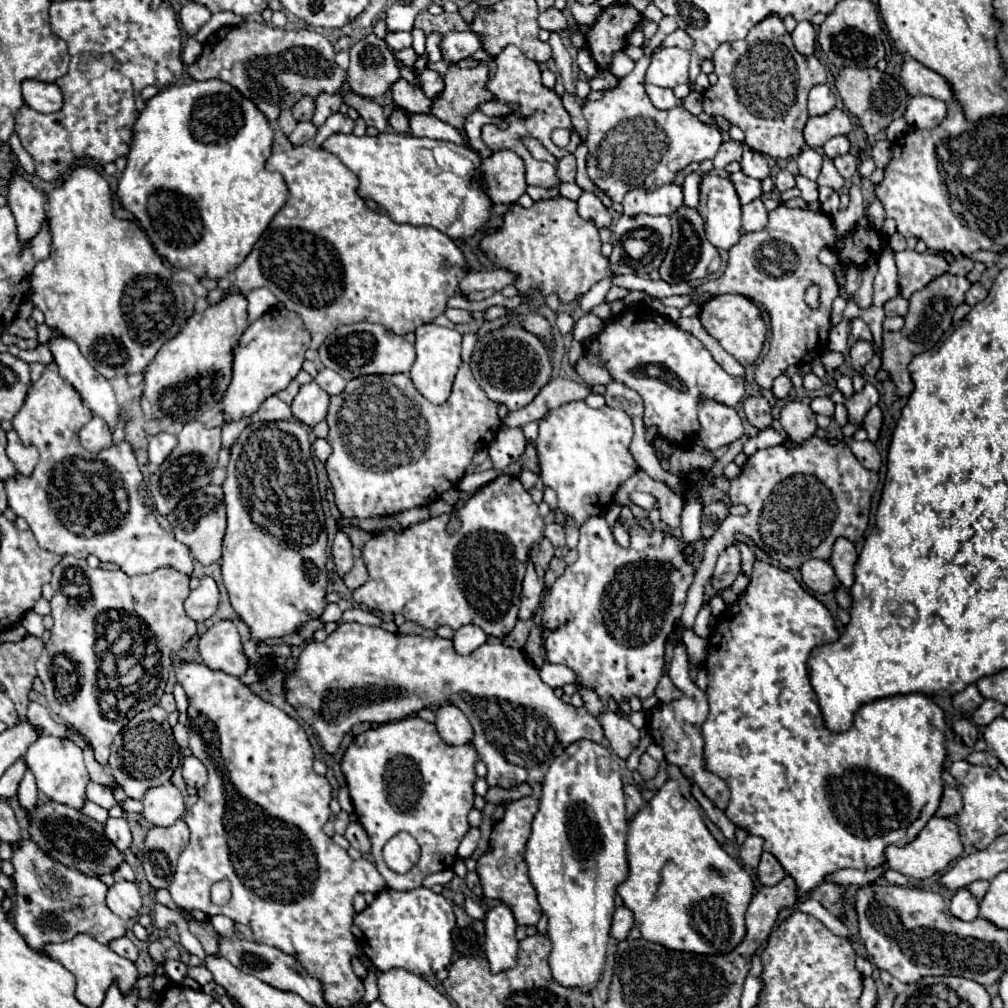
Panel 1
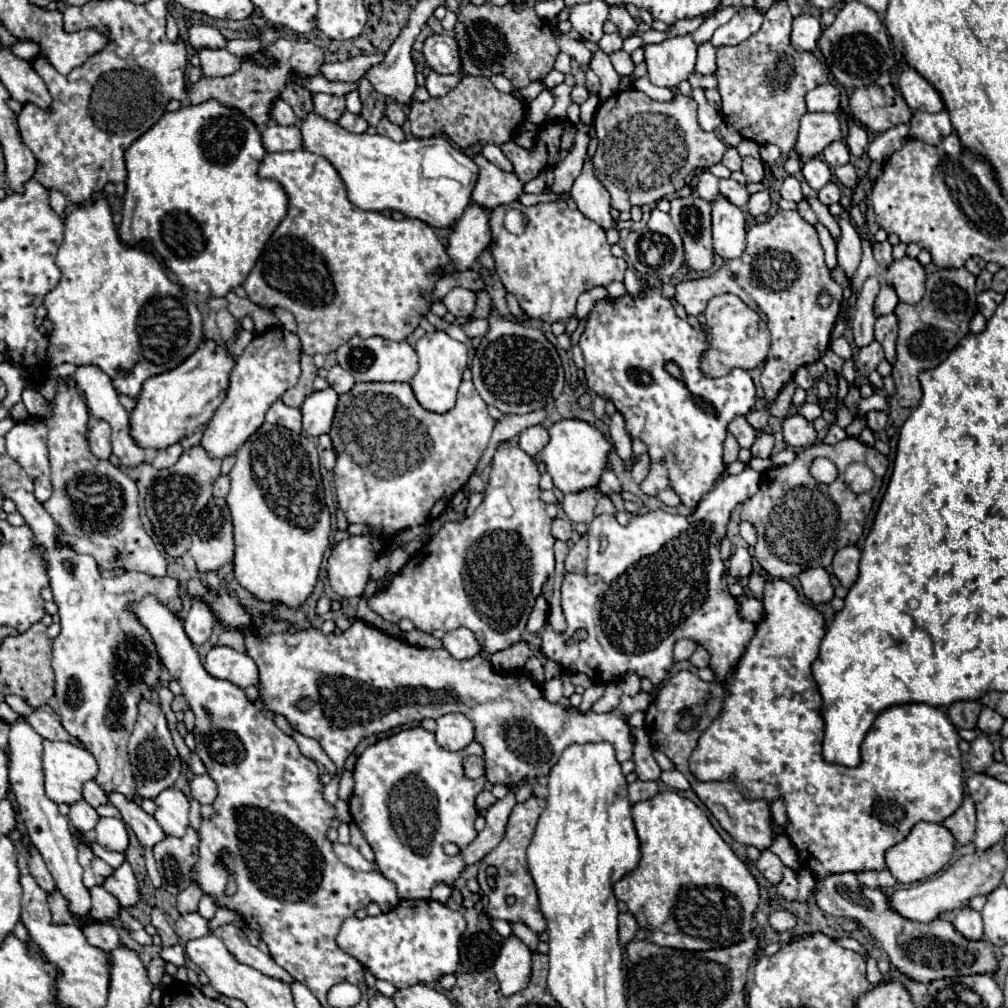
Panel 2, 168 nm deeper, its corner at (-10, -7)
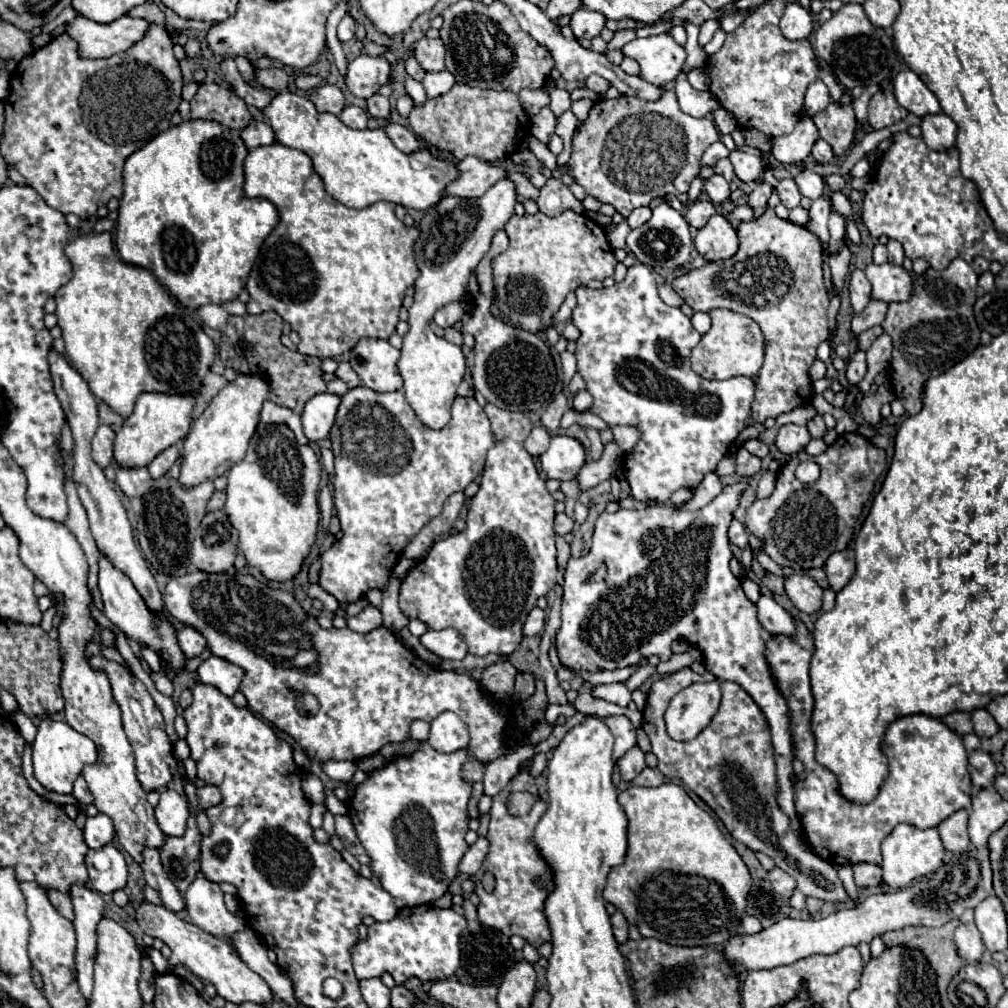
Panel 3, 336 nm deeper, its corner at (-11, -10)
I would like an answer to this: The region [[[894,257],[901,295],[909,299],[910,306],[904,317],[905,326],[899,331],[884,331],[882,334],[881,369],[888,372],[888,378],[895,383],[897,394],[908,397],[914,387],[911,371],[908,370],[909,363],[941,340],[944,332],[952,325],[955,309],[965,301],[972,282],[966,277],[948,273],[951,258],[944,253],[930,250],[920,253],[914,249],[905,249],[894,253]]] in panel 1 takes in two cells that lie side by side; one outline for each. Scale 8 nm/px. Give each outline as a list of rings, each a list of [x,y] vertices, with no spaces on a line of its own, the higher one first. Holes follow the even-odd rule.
[[[905,249],[894,253],[894,257],[901,295],[908,299],[938,276],[948,273],[951,261],[947,254],[930,250],[920,253]]]
[[[951,273],[938,276],[925,288],[914,292],[909,298],[909,310],[904,317],[903,328],[899,331],[884,331],[882,334],[882,367],[888,372],[888,378],[895,383],[899,396],[908,397],[914,387],[911,371],[908,370],[909,363],[915,356],[930,350],[941,340],[944,332],[952,325],[951,319],[957,306],[965,301],[965,295],[972,282],[966,277],[954,276]]]

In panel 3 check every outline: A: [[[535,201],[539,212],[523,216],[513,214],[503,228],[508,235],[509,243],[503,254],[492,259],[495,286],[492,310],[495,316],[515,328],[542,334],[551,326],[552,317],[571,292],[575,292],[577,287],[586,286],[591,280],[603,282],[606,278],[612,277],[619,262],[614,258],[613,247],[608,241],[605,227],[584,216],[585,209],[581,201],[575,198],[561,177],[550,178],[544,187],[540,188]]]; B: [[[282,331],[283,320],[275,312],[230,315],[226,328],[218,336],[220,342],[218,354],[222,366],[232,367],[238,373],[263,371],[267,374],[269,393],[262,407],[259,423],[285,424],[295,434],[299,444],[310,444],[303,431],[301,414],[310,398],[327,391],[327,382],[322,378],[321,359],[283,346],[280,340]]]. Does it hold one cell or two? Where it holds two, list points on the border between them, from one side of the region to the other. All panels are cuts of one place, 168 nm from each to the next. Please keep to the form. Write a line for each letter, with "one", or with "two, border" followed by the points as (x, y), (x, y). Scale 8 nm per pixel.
A: two, border (539, 212), (552, 216), (565, 209), (573, 209), (582, 213)
B: two, border (268, 399), (280, 405), (285, 405), (300, 415)

